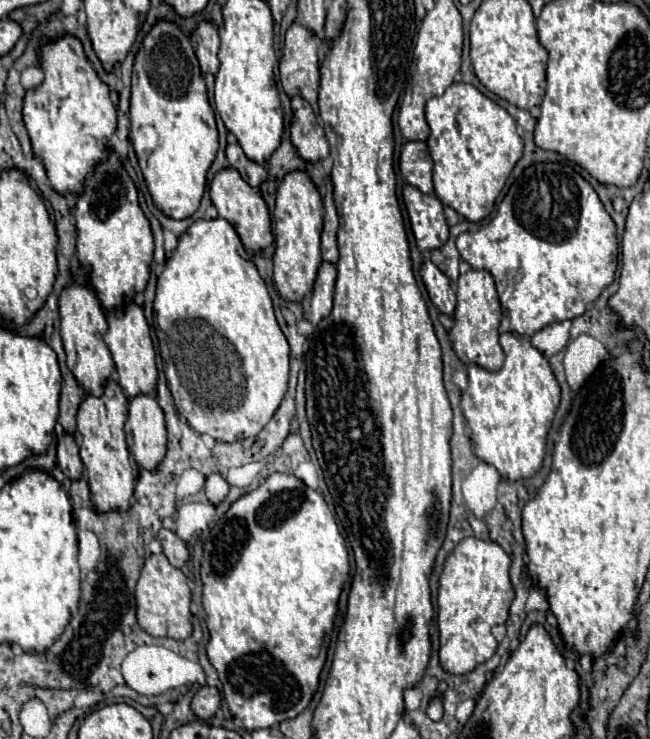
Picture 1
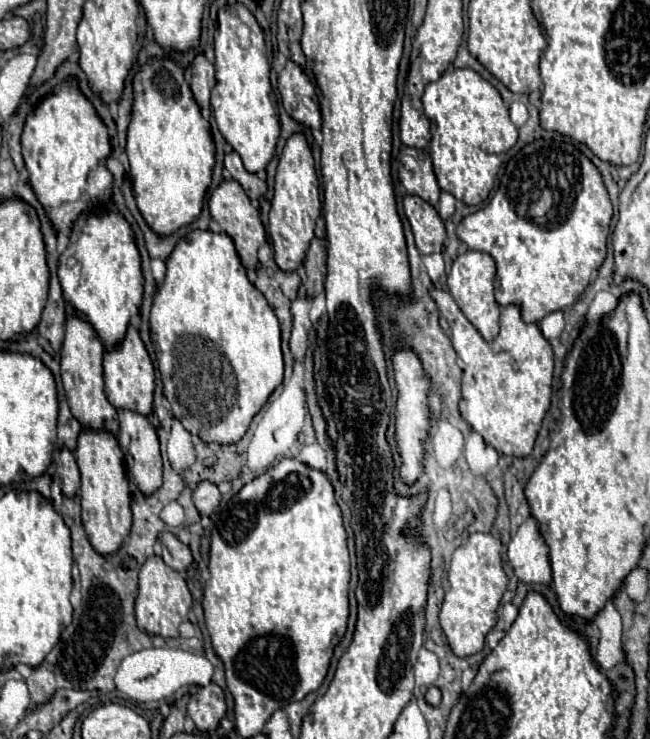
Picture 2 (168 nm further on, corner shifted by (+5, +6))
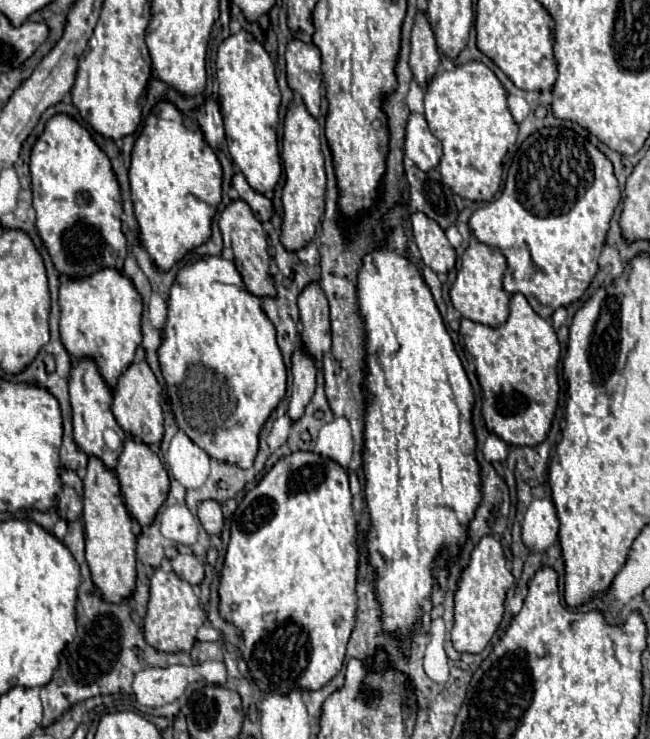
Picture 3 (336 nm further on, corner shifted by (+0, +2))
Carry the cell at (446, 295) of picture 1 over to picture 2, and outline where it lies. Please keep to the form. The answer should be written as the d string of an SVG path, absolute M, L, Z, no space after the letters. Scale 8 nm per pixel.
M433 284L431 298L435 298L441 316L449 322L457 356L465 362L463 396L459 402L461 418L499 454L527 458L551 404L553 350L549 342L543 338L537 324L527 324L521 320L519 306L503 308L499 336L489 344L463 316L447 290Z

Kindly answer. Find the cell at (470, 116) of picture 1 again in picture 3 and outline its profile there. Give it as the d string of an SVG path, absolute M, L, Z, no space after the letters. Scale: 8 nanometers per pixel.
M470 60L466 64L456 66L454 70L440 70L426 90L424 118L428 122L430 132L442 142L444 154L440 158L438 172L444 184L448 184L454 194L468 200L492 200L502 184L502 160L518 136L518 124L506 104L506 90L496 78L496 74L480 60Z

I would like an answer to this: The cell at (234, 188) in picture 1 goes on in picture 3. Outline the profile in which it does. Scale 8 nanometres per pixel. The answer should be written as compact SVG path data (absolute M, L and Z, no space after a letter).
M234 200L230 206L224 208L220 220L220 230L222 230L222 238L224 238L224 246L232 248L234 252L234 264L240 270L240 276L244 278L244 284L248 288L250 294L258 296L258 298L274 298L276 290L272 284L272 276L270 276L270 256L268 256L268 240L264 236L262 224L256 220L256 216L252 214L250 206L244 200Z

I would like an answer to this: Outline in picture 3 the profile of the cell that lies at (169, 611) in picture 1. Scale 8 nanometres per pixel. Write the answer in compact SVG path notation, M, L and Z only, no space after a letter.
M158 568L150 580L150 602L144 620L146 642L160 652L188 652L196 642L196 630L204 622L206 612L200 608L192 586L186 580L178 578L174 572L164 572L162 568Z

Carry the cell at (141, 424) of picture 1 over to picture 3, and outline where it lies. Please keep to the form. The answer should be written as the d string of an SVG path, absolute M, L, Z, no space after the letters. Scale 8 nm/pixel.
M130 436L124 442L124 450L118 458L116 464L116 476L120 482L120 492L124 498L124 504L132 516L132 520L136 520L140 526L148 526L154 522L158 508L164 504L168 488L170 488L170 480L166 474L164 464L160 462L160 458L152 452L150 446L134 442Z

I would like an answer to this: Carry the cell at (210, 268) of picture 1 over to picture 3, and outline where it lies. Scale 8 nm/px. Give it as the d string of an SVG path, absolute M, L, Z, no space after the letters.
M204 256L178 272L170 288L168 320L158 354L178 428L210 458L250 468L262 426L286 394L286 366L276 344L276 330L260 310L260 300L246 290L234 262L222 256Z

